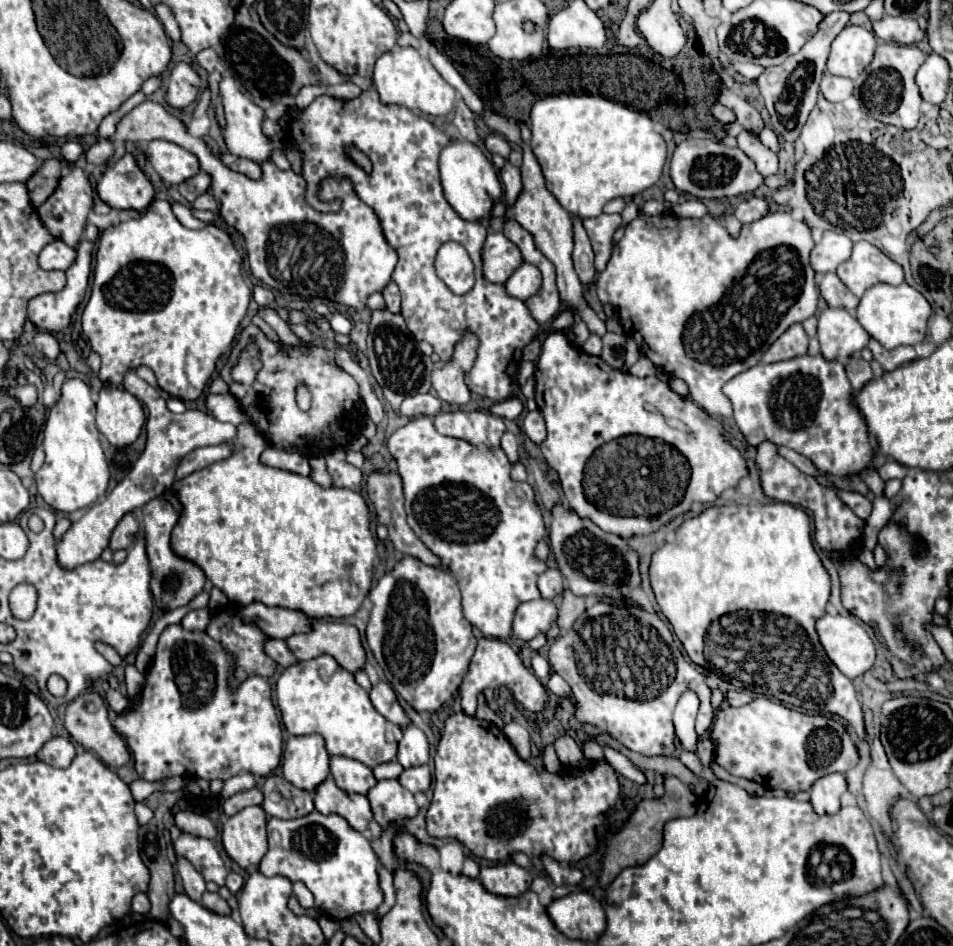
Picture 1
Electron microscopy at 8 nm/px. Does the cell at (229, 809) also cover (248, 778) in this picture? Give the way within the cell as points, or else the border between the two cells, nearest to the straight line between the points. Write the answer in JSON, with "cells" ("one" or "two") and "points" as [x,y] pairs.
{"cells":"two","points":[[223,800],[225,798],[232,797],[232,795],[236,795],[236,793],[240,793],[240,791],[247,791],[248,789],[253,789],[257,785]]}

